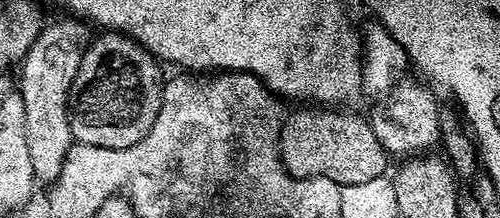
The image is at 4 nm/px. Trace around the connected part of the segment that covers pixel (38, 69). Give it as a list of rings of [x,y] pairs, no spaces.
[[[75,20],[48,21],[19,66],[21,74],[17,91],[21,94],[22,112],[25,114],[25,144],[32,175],[36,181],[41,180],[44,184],[55,181],[63,158],[73,143],[67,114],[68,86],[76,76],[83,49],[83,42],[80,42],[83,28],[79,24],[81,22]]]

